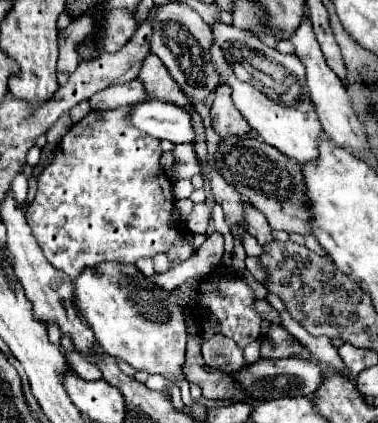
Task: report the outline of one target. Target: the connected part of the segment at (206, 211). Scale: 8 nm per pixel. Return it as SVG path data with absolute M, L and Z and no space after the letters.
M206 203L194 205L194 209L192 209L192 213L188 215L188 221L186 221L188 229L192 233L206 233L206 229L210 225L210 213L212 213L212 209Z

